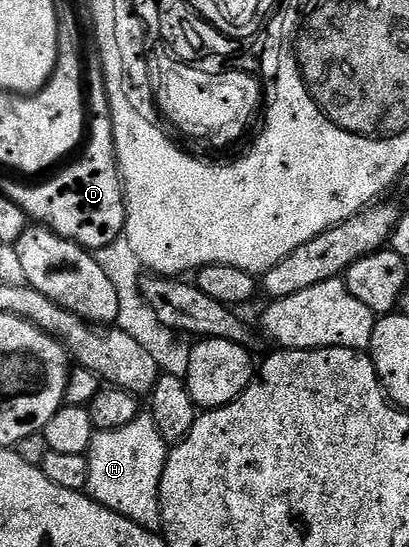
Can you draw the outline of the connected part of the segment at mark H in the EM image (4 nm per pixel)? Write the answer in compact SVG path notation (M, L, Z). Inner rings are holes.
M140 415L128 427L97 430L88 454L88 483L85 492L96 503L132 519L145 529L162 528L162 508L158 502L160 479L164 475L168 445L161 438L150 415Z

